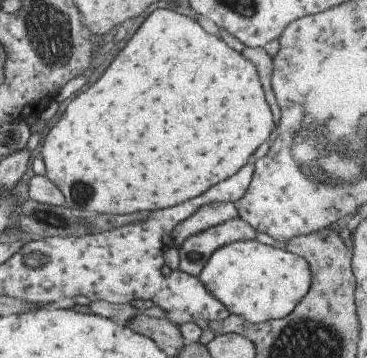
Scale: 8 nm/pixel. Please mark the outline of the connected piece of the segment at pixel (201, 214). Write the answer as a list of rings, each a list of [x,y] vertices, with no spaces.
[[[212,203],[201,206],[172,230],[174,244],[179,247],[190,236],[236,217],[238,217],[238,210],[234,203]]]

